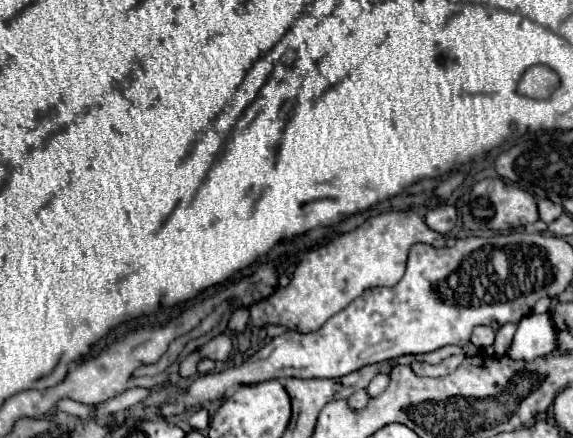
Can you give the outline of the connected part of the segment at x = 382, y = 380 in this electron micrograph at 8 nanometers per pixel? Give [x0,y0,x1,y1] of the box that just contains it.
[366,374,388,398]

